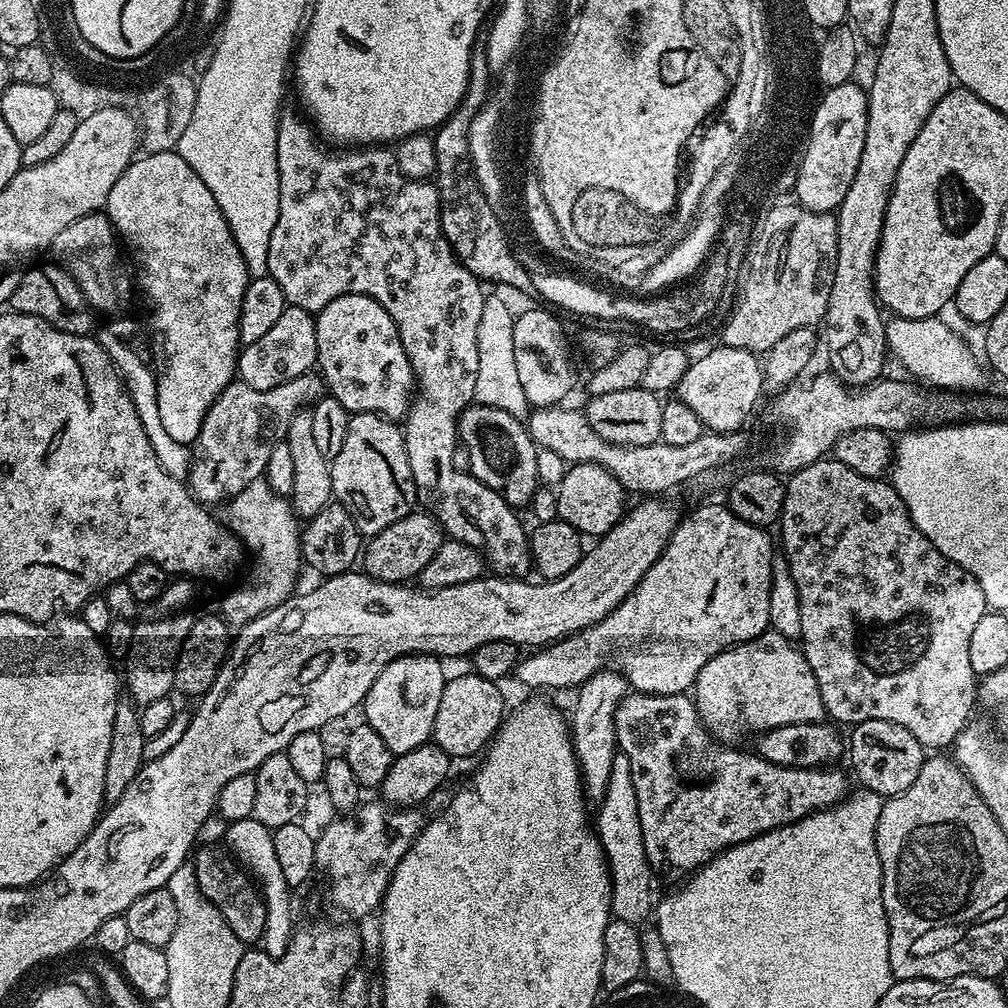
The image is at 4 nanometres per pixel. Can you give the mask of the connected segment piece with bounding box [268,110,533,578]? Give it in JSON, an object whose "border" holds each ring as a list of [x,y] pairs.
{"border":[[[288,110],[281,111],[280,114],[280,121],[278,122],[278,182],[280,185],[278,186],[278,223],[274,225],[274,234],[270,234],[270,258],[268,259],[268,275],[274,278],[274,282],[278,282],[278,286],[282,286],[282,294],[284,295],[285,301],[291,307],[294,308],[301,308],[302,310],[306,310],[307,312],[311,312],[313,314],[320,312],[323,310],[329,302],[330,299],[330,291],[328,292],[328,280],[332,280],[332,284],[336,287],[336,290],[347,290],[350,292],[357,292],[358,294],[362,294],[363,296],[369,296],[370,298],[374,298],[374,302],[378,302],[385,310],[388,311],[390,314],[390,318],[394,322],[394,326],[398,330],[398,334],[400,335],[400,341],[402,342],[402,346],[406,350],[406,354],[410,360],[410,366],[412,367],[412,372],[416,376],[416,388],[418,391],[415,393],[412,405],[408,407],[408,414],[407,416],[403,417],[402,420],[402,431],[404,433],[404,441],[406,442],[406,458],[410,458],[410,474],[414,478],[414,486],[416,487],[416,499],[418,501],[419,507],[423,509],[423,511],[427,512],[428,515],[433,516],[434,519],[440,524],[441,528],[444,529],[445,533],[451,539],[457,540],[458,542],[464,542],[466,546],[474,546],[480,552],[484,553],[484,559],[486,561],[487,567],[491,569],[493,573],[496,574],[511,574],[513,577],[516,578],[524,578],[529,575],[530,569],[533,567],[532,562],[532,553],[530,551],[530,536],[529,533],[526,531],[524,532],[524,528],[520,525],[520,520],[518,517],[517,509],[513,508],[511,504],[500,497],[494,490],[490,490],[490,486],[486,486],[482,482],[478,482],[478,478],[474,478],[471,474],[464,470],[458,470],[456,464],[456,455],[458,452],[458,425],[460,422],[460,414],[464,411],[465,408],[469,407],[475,401],[476,395],[474,394],[474,382],[478,382],[478,322],[482,322],[482,306],[484,305],[484,301],[486,299],[486,292],[483,292],[481,281],[477,280],[474,274],[470,274],[470,270],[466,270],[466,266],[462,266],[460,264],[460,260],[456,257],[455,254],[452,252],[452,247],[448,245],[446,242],[446,238],[442,234],[442,226],[440,225],[440,195],[438,194],[438,190],[436,189],[435,183],[429,182],[427,180],[408,180],[402,174],[402,170],[398,170],[398,162],[396,161],[396,157],[394,155],[393,149],[388,146],[352,146],[349,147],[347,150],[332,150],[336,152],[327,152],[326,149],[323,148],[325,145],[321,143],[318,139],[318,133],[313,127],[311,123],[299,111],[296,112],[288,112]]]}

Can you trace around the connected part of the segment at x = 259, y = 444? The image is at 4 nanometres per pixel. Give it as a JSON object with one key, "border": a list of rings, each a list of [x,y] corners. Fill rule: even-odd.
{"border":[[[315,371],[294,378],[282,386],[274,386],[274,390],[254,390],[242,382],[228,384],[226,390],[222,390],[222,394],[210,406],[200,427],[200,438],[194,448],[194,463],[190,468],[192,495],[205,506],[220,503],[223,505],[242,490],[246,490],[250,482],[261,479],[266,462],[270,458],[270,450],[274,450],[274,446],[283,444],[288,439],[290,418],[294,418],[296,412],[315,404],[325,392],[324,380]]]}

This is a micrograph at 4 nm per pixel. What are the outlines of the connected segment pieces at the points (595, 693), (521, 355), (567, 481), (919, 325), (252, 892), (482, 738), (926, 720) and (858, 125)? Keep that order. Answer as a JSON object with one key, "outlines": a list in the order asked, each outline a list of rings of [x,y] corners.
{"outlines":[[[[605,666],[599,672],[595,672],[585,684],[581,684],[575,693],[576,713],[570,716],[570,731],[576,760],[580,764],[580,778],[584,782],[589,801],[599,802],[606,794],[611,764],[618,753],[614,714],[629,691],[628,679],[621,672],[617,672],[615,667]]],[[[541,309],[519,313],[514,324],[514,360],[518,382],[529,407],[533,409],[561,405],[574,386],[574,366],[564,330],[551,311]]],[[[597,464],[571,465],[560,479],[555,492],[555,515],[570,526],[574,526],[574,530],[585,537],[605,536],[623,518],[626,511],[626,493],[623,485],[618,478],[614,478],[614,474],[610,474],[610,470]]],[[[931,316],[925,320],[892,318],[886,324],[886,348],[908,367],[907,375],[932,390],[959,390],[972,394],[984,384],[984,372],[968,344],[948,324]]],[[[197,847],[194,859],[191,861],[192,869],[196,875],[198,890],[222,914],[222,918],[229,923],[229,929],[240,939],[241,945],[252,946],[264,935],[266,926],[266,906],[260,889],[251,876],[236,863],[231,855],[223,851],[215,852],[212,848]]],[[[469,674],[469,676],[456,676],[445,679],[444,689],[442,690],[442,702],[438,706],[438,714],[434,722],[432,731],[432,740],[440,747],[450,758],[456,756],[472,756],[483,753],[488,745],[492,743],[492,737],[495,736],[500,724],[506,715],[504,708],[504,696],[500,693],[501,685],[494,680],[487,680],[485,676]]],[[[835,458],[815,460],[810,466],[800,468],[787,477],[779,528],[780,540],[784,543],[782,556],[788,561],[801,602],[802,630],[798,640],[806,662],[810,662],[810,670],[814,670],[814,678],[818,678],[825,713],[833,716],[833,721],[841,720],[847,726],[871,720],[898,722],[898,726],[906,726],[906,730],[910,730],[910,734],[914,734],[926,750],[944,750],[947,744],[948,747],[955,745],[960,731],[967,728],[973,719],[972,711],[978,708],[978,677],[974,666],[970,666],[970,634],[974,634],[974,625],[984,617],[988,608],[982,586],[978,586],[978,582],[962,566],[947,560],[933,546],[930,538],[914,526],[902,498],[887,479],[858,474]]],[[[856,82],[827,89],[815,101],[816,132],[810,133],[810,148],[806,150],[801,169],[798,170],[797,201],[811,212],[835,213],[840,207],[854,174],[858,171],[858,158],[862,158],[862,146],[866,142],[866,118],[868,117],[868,94]]]]}

